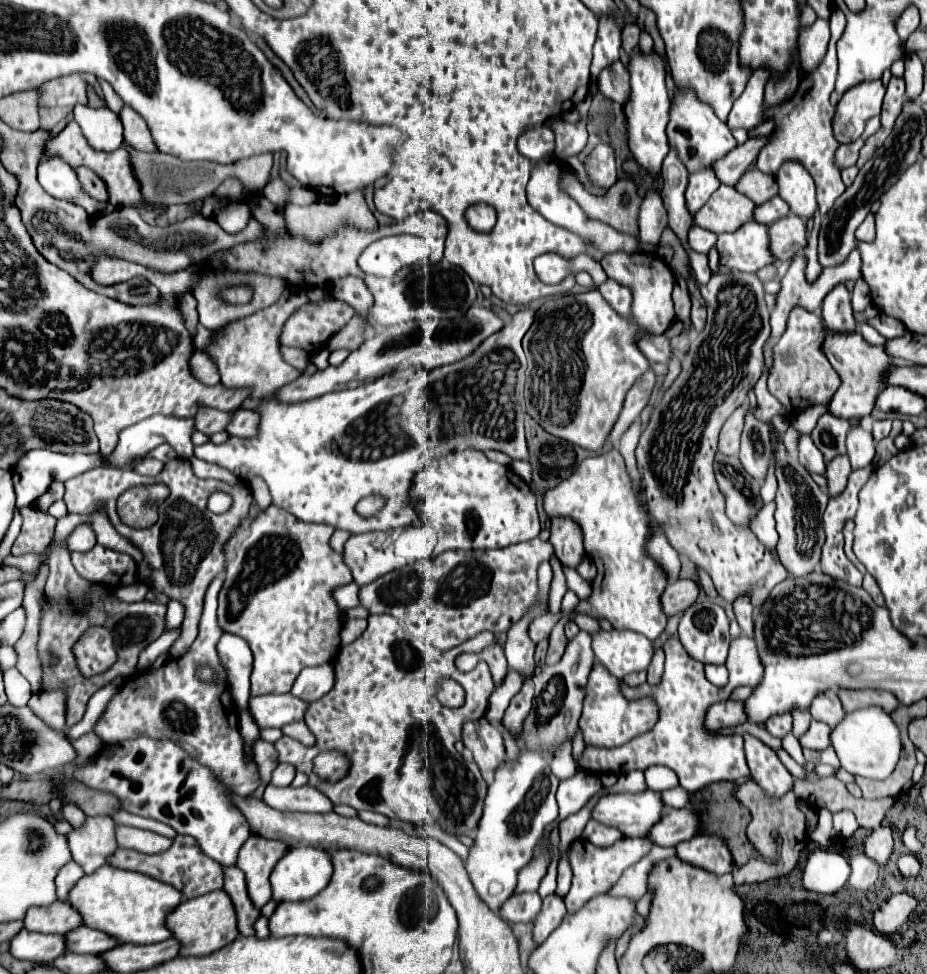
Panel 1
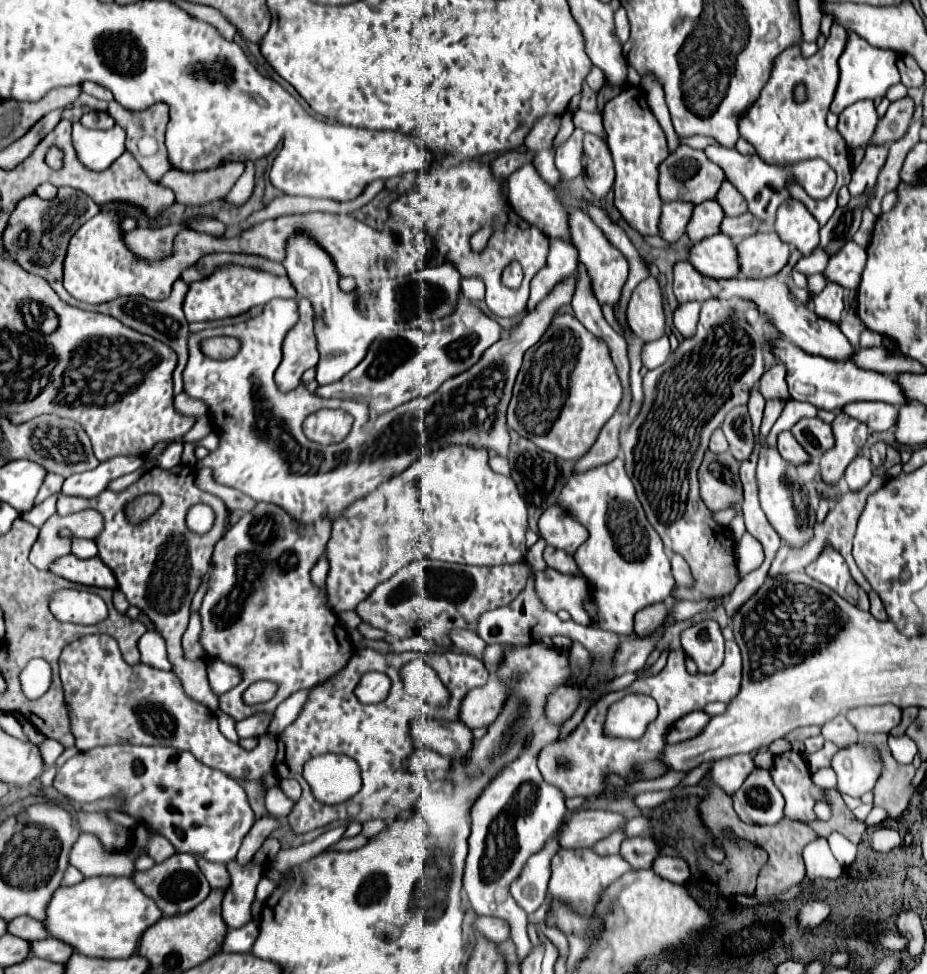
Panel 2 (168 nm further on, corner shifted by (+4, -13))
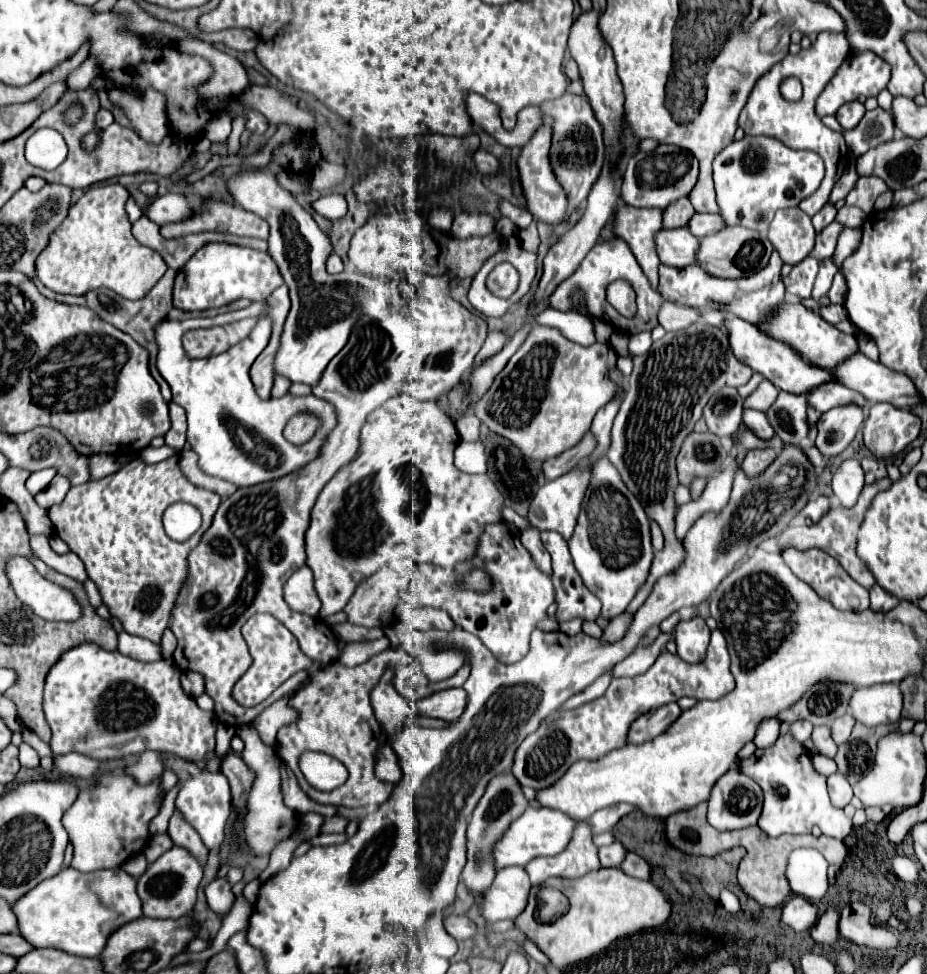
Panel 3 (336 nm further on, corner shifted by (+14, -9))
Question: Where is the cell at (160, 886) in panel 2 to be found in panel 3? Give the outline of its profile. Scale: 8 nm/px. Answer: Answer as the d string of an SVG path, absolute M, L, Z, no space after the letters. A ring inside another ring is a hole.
M172 847L164 855L160 855L152 865L148 865L146 873L138 879L138 895L142 899L144 915L156 919L180 919L188 917L194 911L198 885L202 881L202 865L184 847Z

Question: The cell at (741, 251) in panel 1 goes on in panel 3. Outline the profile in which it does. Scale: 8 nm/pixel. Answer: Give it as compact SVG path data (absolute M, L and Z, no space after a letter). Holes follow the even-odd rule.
M678 227L678 229L660 229L656 233L656 253L660 255L660 263L670 265L670 267L686 267L696 263L696 251L698 251L698 239L688 231L688 227Z

